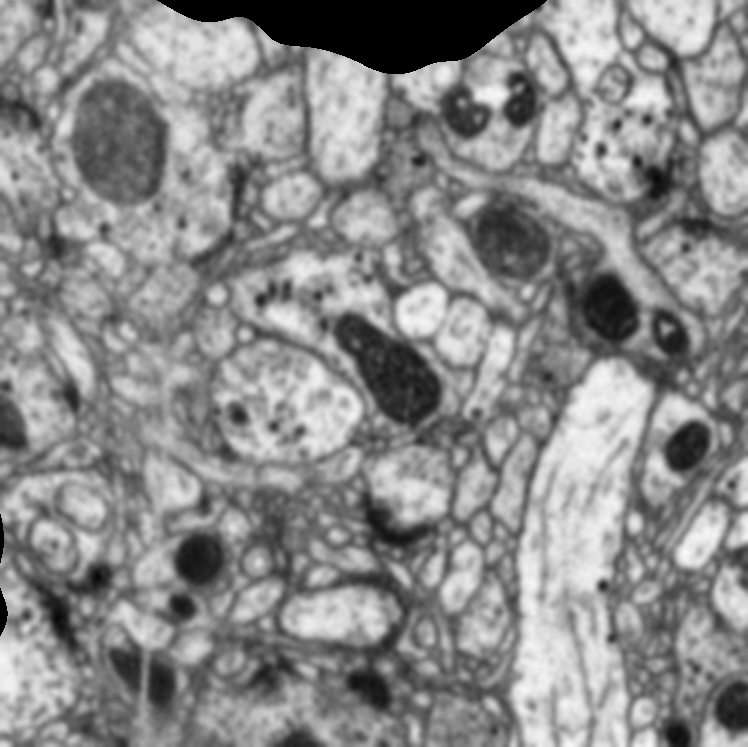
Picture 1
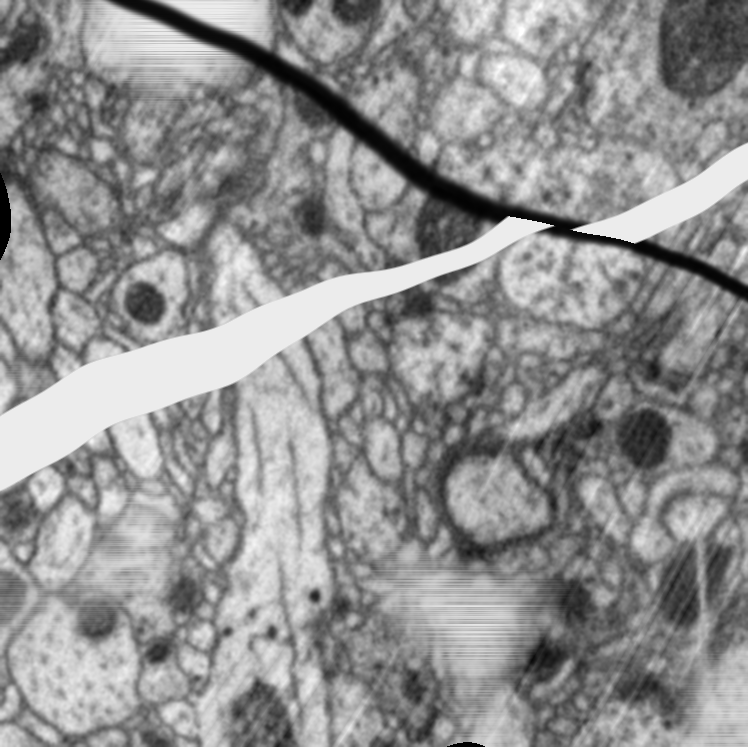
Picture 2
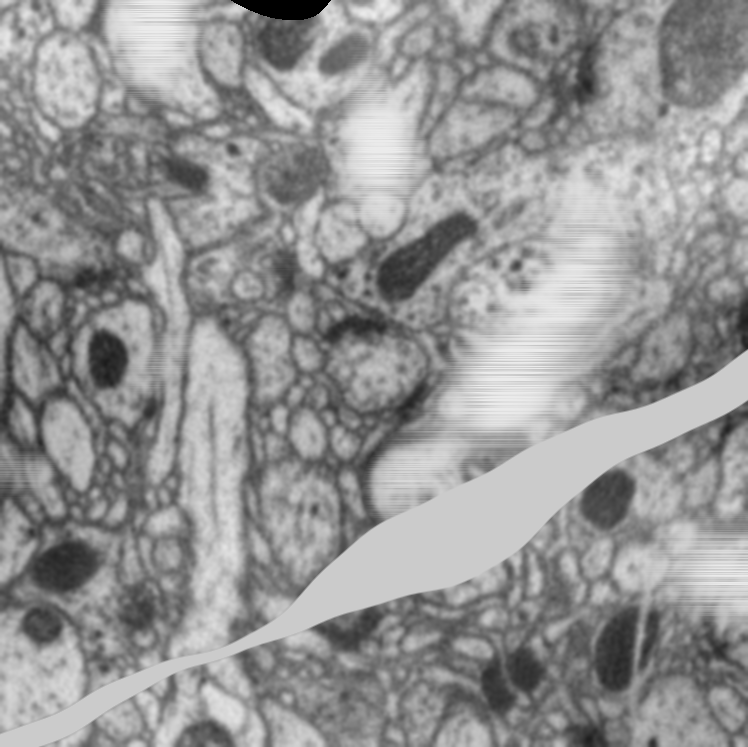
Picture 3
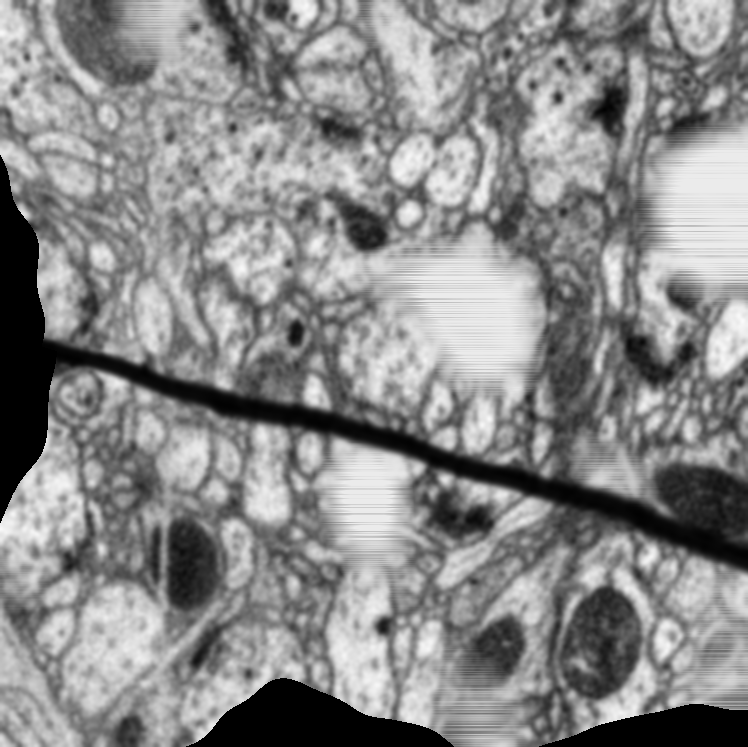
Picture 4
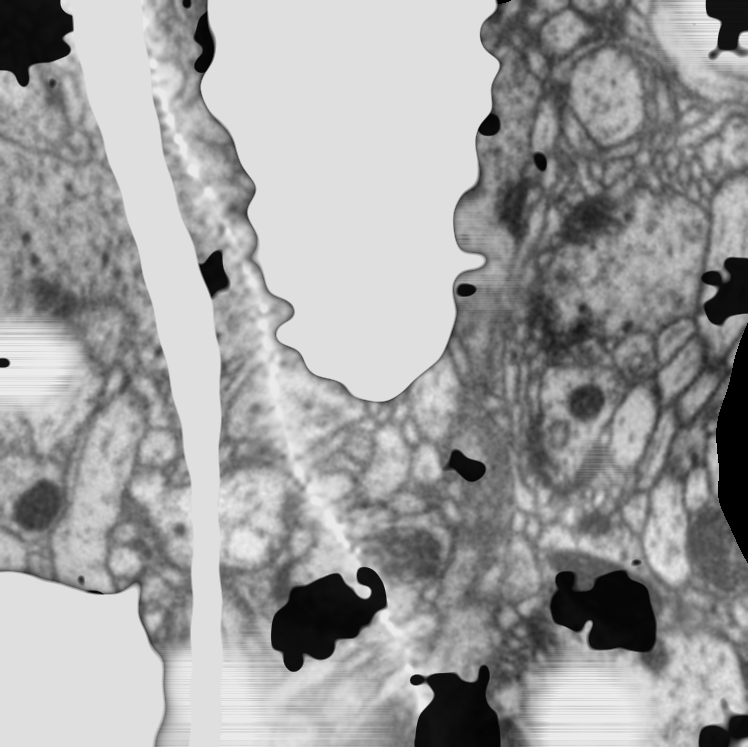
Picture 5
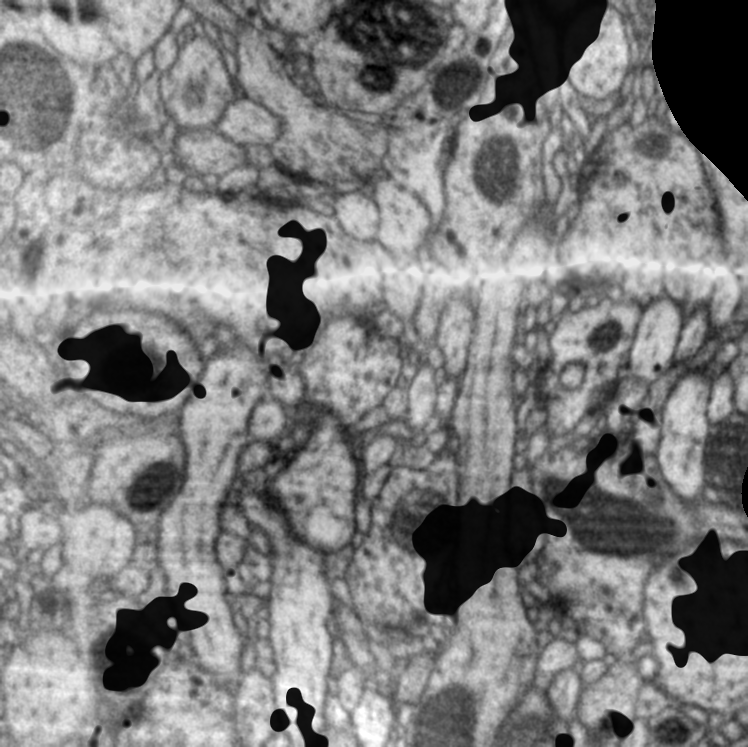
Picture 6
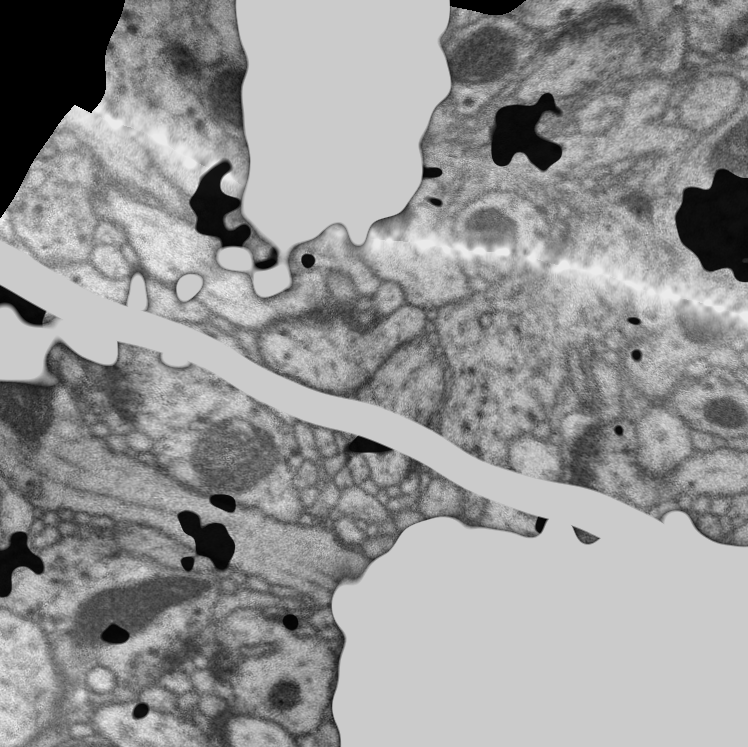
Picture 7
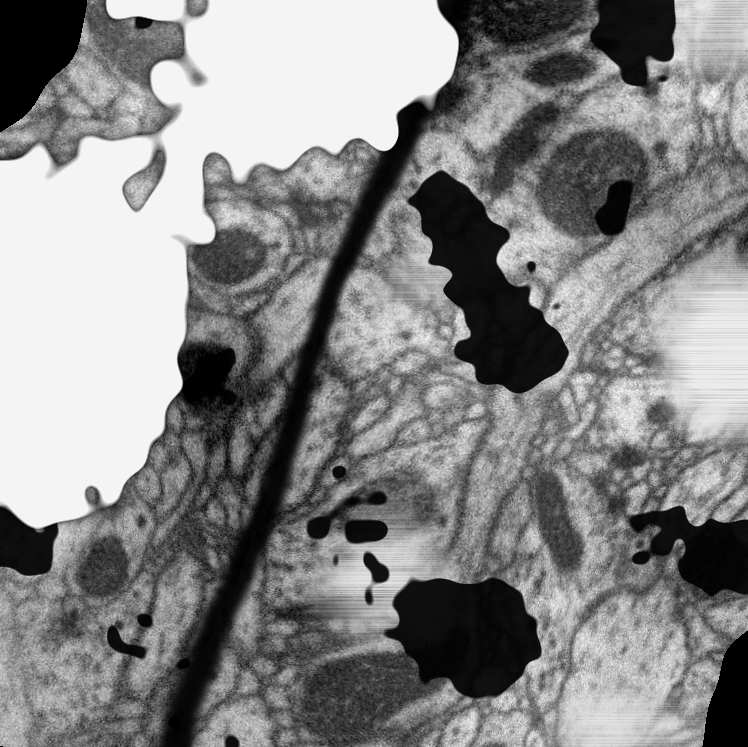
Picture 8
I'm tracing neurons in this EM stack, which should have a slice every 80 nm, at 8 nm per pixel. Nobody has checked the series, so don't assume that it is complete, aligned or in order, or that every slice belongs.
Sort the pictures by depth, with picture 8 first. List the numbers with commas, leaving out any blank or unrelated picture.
8, 7, 6, 5, 4, 3, 2, 1

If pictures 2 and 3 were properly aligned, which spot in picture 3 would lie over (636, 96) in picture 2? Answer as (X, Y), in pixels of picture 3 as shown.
(635, 108)

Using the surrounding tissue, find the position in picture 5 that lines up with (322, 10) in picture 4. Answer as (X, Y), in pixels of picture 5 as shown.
(186, 78)

